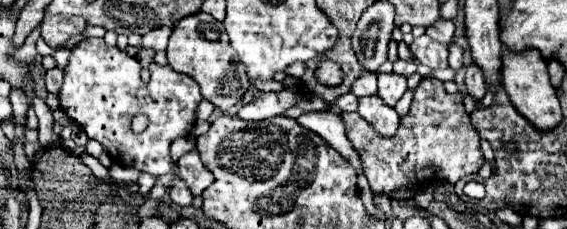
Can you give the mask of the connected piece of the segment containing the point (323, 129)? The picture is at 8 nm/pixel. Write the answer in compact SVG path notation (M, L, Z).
M309 112L309 114L299 116L297 122L301 126L305 126L307 130L325 138L337 152L343 154L343 158L347 158L347 162L355 168L357 174L363 172L361 160L357 158L355 150L349 146L351 142L347 142L347 134L345 134L345 126L341 122L341 116L331 114L331 112Z

